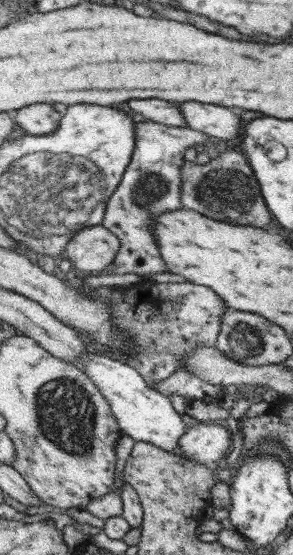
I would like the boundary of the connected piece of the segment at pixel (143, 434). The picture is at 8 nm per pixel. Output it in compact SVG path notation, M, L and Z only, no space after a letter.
M86 353L82 357L83 369L98 389L105 394L105 398L113 408L117 420L121 424L122 434L130 436L135 441L153 443L166 451L178 454L184 458L183 449L179 445L179 439L184 435L186 423L182 421L182 414L172 407L172 401L166 395L152 388L142 377L142 374L134 367L116 359L110 359L105 354Z

